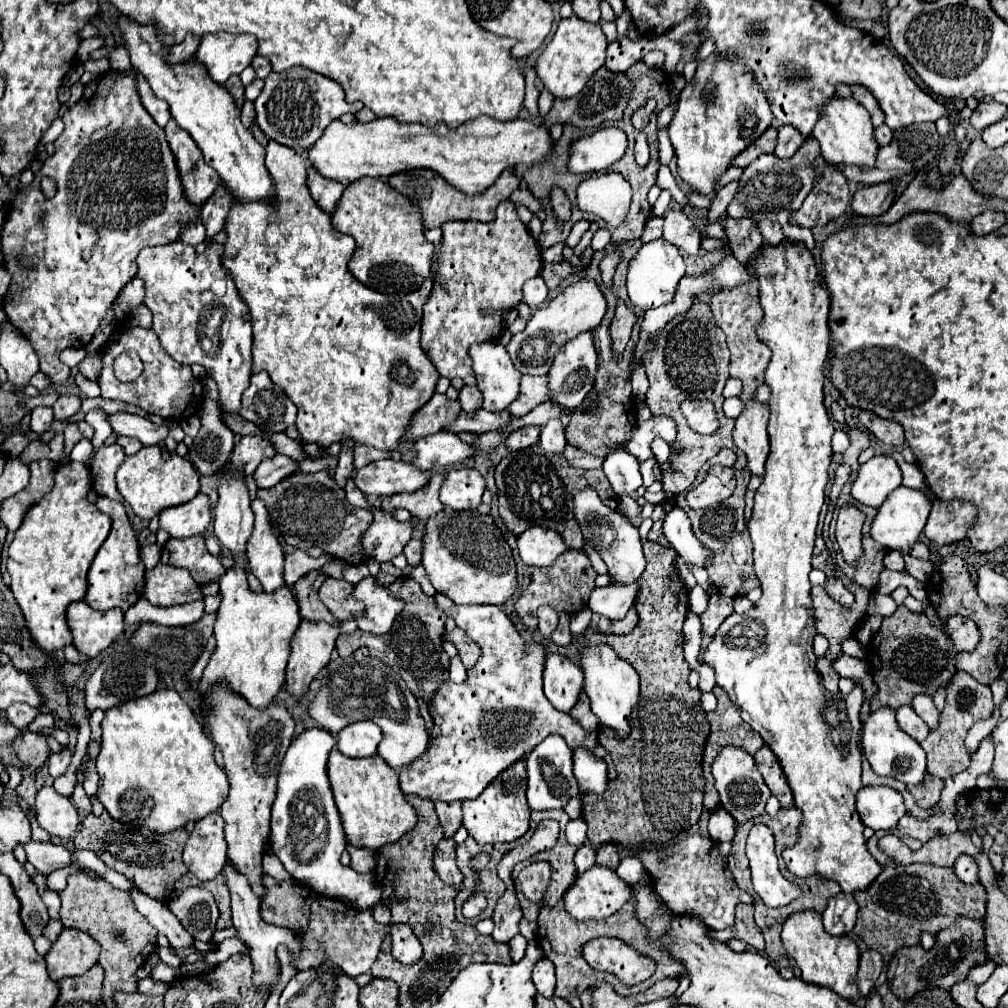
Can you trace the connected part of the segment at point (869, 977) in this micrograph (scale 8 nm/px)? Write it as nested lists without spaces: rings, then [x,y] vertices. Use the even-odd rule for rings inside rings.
[[[866,950],[860,956],[860,968],[858,968],[858,990],[862,996],[868,996],[872,986],[876,984],[880,972],[884,968],[882,956],[876,954],[874,950]]]

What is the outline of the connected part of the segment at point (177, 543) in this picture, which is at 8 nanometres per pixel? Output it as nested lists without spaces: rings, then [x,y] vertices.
[[[204,536],[170,538],[162,549],[160,562],[190,570],[198,584],[218,580],[224,574],[224,566],[218,556],[212,556],[206,548]]]

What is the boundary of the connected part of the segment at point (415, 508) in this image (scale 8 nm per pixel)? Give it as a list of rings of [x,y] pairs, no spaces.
[[[434,474],[430,484],[424,488],[424,490],[418,490],[418,492],[412,492],[412,494],[392,494],[392,496],[386,496],[382,500],[382,512],[386,514],[392,514],[394,510],[398,508],[404,508],[410,512],[410,516],[420,524],[424,522],[426,518],[430,518],[432,514],[440,512],[442,510],[442,502],[438,500],[438,490],[440,490],[440,484],[442,484],[444,476],[442,474]]]

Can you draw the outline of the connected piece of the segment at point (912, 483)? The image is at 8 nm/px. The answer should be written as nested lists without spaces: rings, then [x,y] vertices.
[[[892,449],[884,454],[885,456],[890,456],[894,458],[902,470],[902,485],[908,486],[910,488],[914,488],[916,490],[922,490],[928,498],[933,499],[934,495],[930,492],[927,487],[924,479],[924,475],[922,474],[920,468],[918,468],[917,464],[907,463],[899,450]]]

